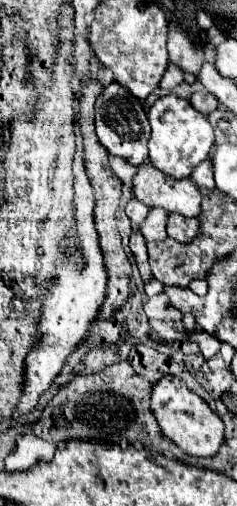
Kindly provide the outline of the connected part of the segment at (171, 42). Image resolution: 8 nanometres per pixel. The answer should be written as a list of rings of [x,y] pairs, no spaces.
[[[173,22],[169,24],[167,48],[169,48],[169,62],[171,64],[179,66],[183,72],[189,72],[193,76],[199,74],[199,70],[205,62],[203,48],[195,48],[195,44],[185,36],[185,32],[179,26],[175,26]]]

